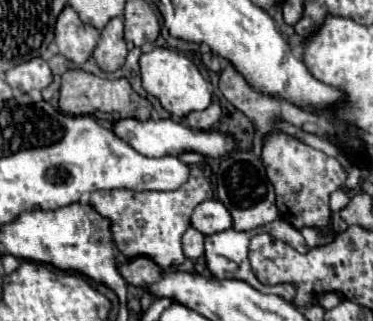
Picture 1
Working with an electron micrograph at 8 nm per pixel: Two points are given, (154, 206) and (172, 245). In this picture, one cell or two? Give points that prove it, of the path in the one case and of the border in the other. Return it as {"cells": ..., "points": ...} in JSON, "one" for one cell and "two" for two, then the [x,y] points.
{"cells":"one","points":[[169,220],[166,237],[173,243]]}

